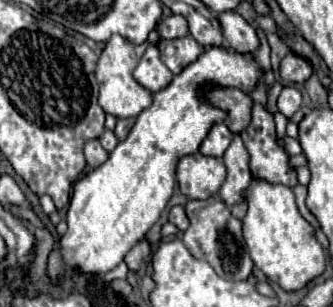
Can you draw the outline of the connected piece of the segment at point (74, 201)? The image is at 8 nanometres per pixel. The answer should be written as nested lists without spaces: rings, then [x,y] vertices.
[[[210,47],[204,51],[204,55],[200,55],[200,59],[196,59],[196,63],[190,63],[180,75],[176,75],[166,89],[158,91],[154,95],[154,103],[138,115],[132,131],[128,133],[128,137],[124,141],[120,141],[116,145],[116,149],[110,153],[108,161],[74,183],[68,217],[66,217],[68,231],[60,239],[60,249],[50,253],[48,275],[56,281],[60,277],[60,271],[64,265],[78,267],[82,273],[106,273],[106,271],[114,269],[124,259],[128,249],[150,231],[150,227],[158,221],[160,213],[164,211],[164,207],[174,191],[174,185],[176,185],[178,161],[186,155],[196,153],[200,143],[208,135],[210,127],[214,123],[222,123],[226,117],[224,111],[210,107],[204,101],[202,85],[214,83],[220,87],[238,87],[238,89],[250,91],[256,87],[258,79],[260,79],[260,67],[252,55],[240,55],[240,53],[224,49],[224,47]]]

